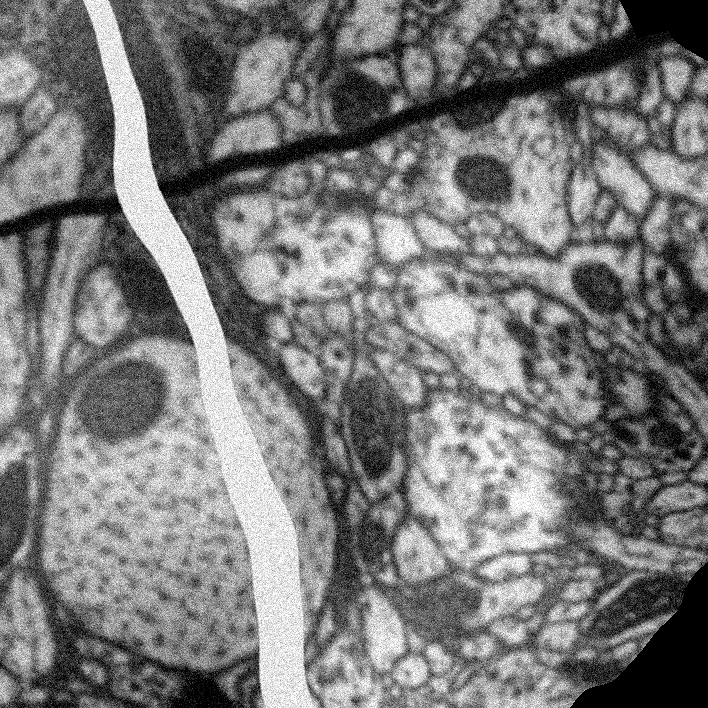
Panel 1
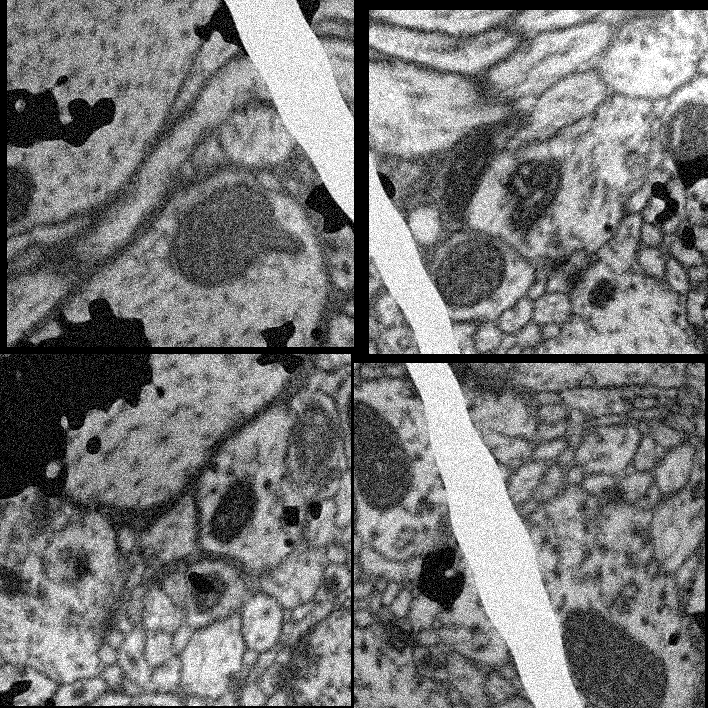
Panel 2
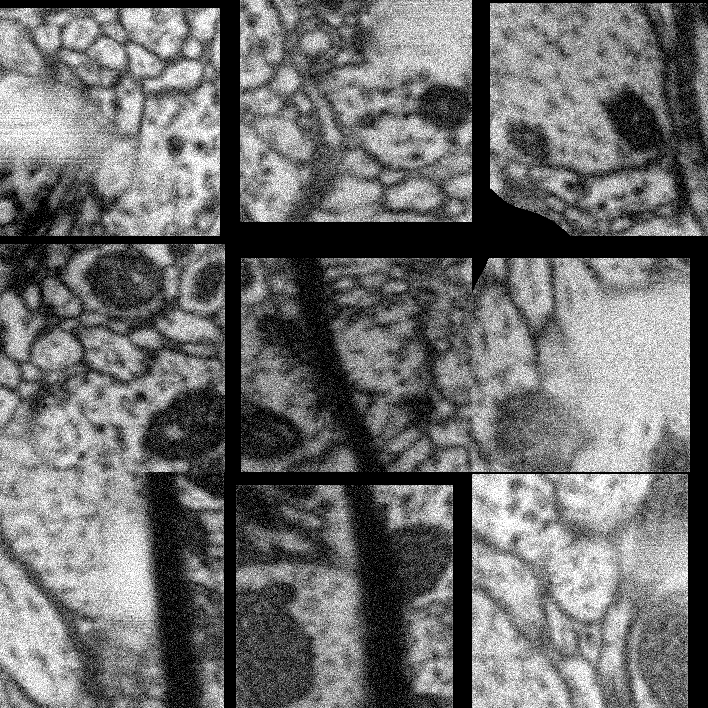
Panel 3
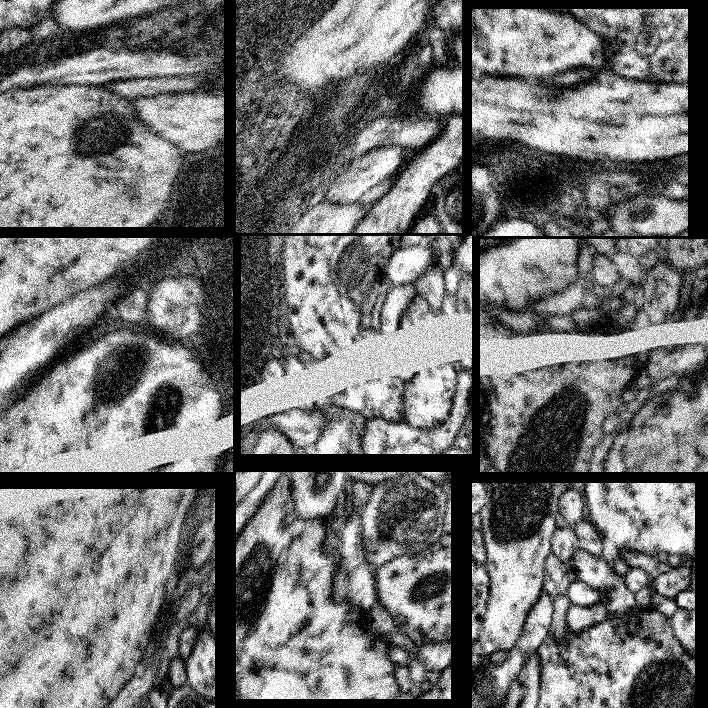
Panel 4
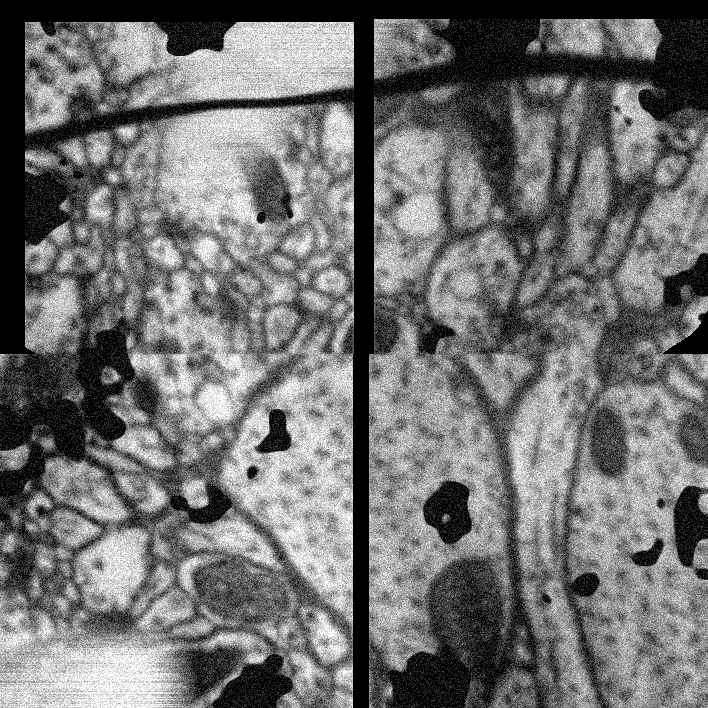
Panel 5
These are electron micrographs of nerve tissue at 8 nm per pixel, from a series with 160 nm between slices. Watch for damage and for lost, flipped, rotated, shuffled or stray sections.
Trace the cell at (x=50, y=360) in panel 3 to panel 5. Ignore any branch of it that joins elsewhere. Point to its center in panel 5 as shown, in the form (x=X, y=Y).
(x=98, y=143)

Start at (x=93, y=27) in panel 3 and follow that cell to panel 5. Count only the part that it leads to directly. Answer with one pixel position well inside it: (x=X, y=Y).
(x=145, y=445)

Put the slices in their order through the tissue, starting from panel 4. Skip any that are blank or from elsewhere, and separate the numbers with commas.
4, 1, 5, 2, 3

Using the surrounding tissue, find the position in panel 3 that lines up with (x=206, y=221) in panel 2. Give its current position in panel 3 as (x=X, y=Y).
(x=250, y=672)

